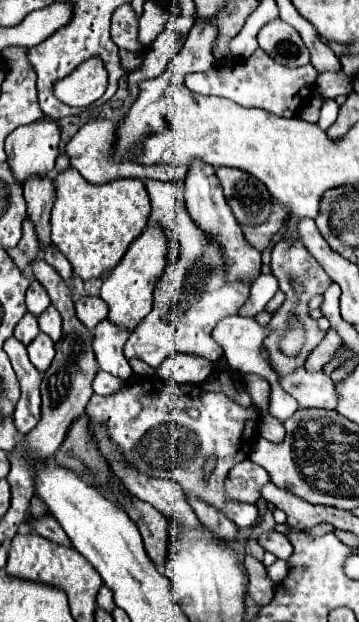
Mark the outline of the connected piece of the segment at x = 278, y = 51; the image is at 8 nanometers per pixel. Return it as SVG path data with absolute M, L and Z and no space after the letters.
M274 19L260 29L258 45L276 63L284 63L284 67L302 67L310 61L310 53L298 31L282 19Z

